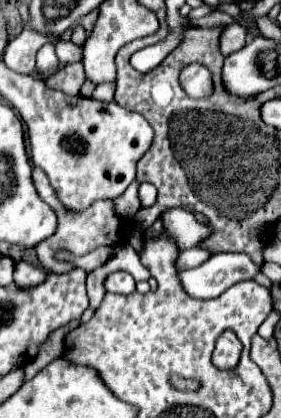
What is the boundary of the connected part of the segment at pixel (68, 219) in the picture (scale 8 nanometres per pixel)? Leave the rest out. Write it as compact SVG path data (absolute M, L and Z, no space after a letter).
M33 168L33 184L37 188L37 194L41 196L41 200L45 200L57 214L59 218L59 226L57 226L57 232L49 238L45 238L45 242L37 244L37 258L41 262L41 266L47 270L47 272L55 272L55 274L61 274L61 272L69 272L73 268L73 264L67 264L67 262L61 262L55 258L55 254L59 250L67 250L71 252L73 256L83 256L87 254L89 250L97 248L97 246L113 246L113 242L119 242L121 238L121 232L127 228L127 222L117 218L115 210L113 210L113 202L111 200L97 200L93 206L81 210L81 212L73 212L73 210L67 210L61 200L57 198L55 190L51 188L49 184L49 178L45 176L45 172L41 168Z

